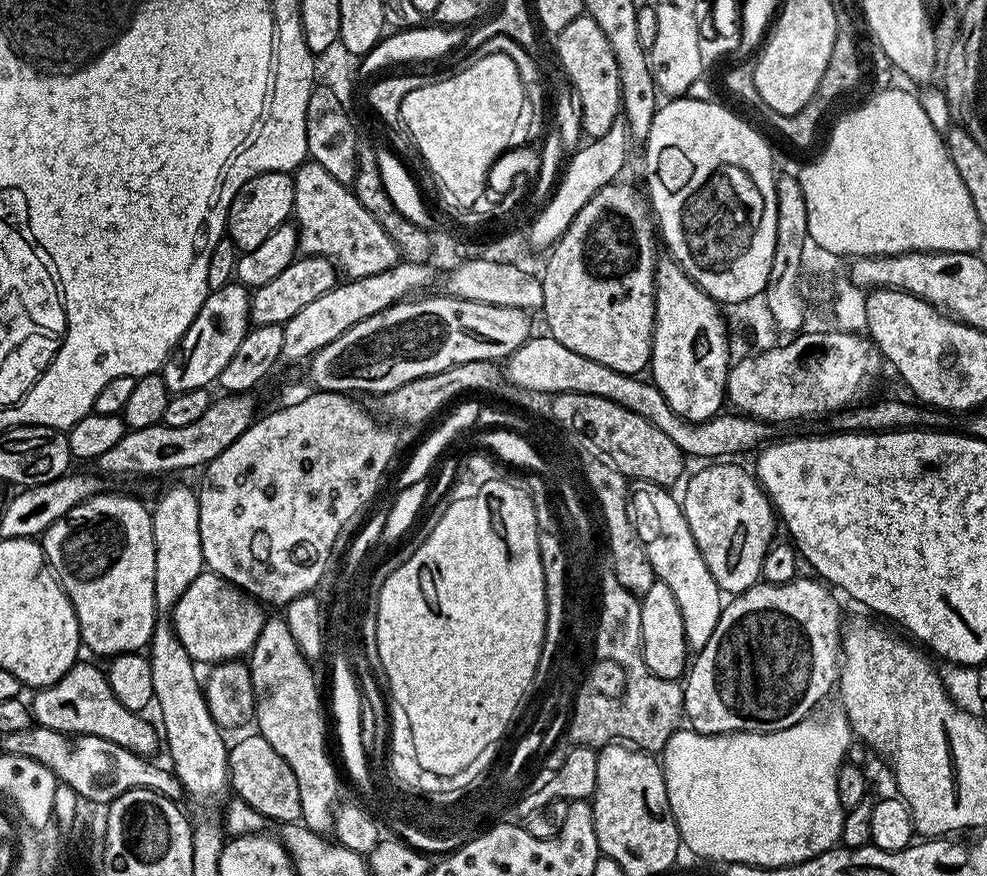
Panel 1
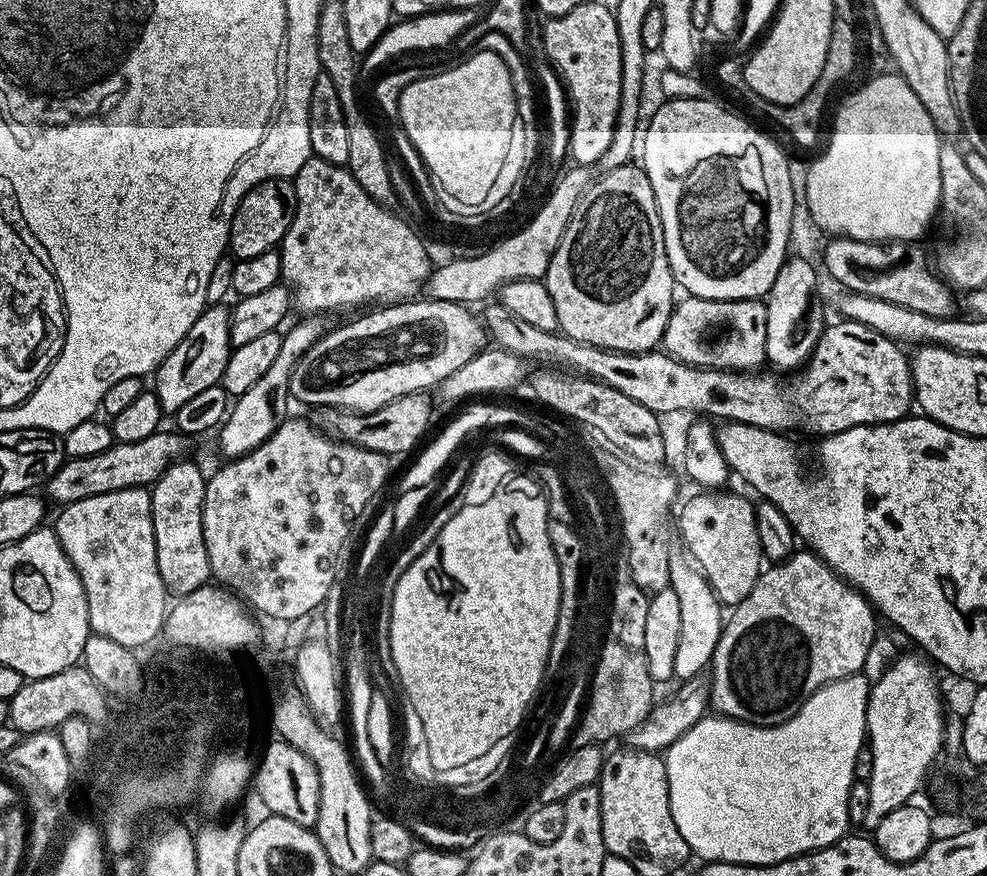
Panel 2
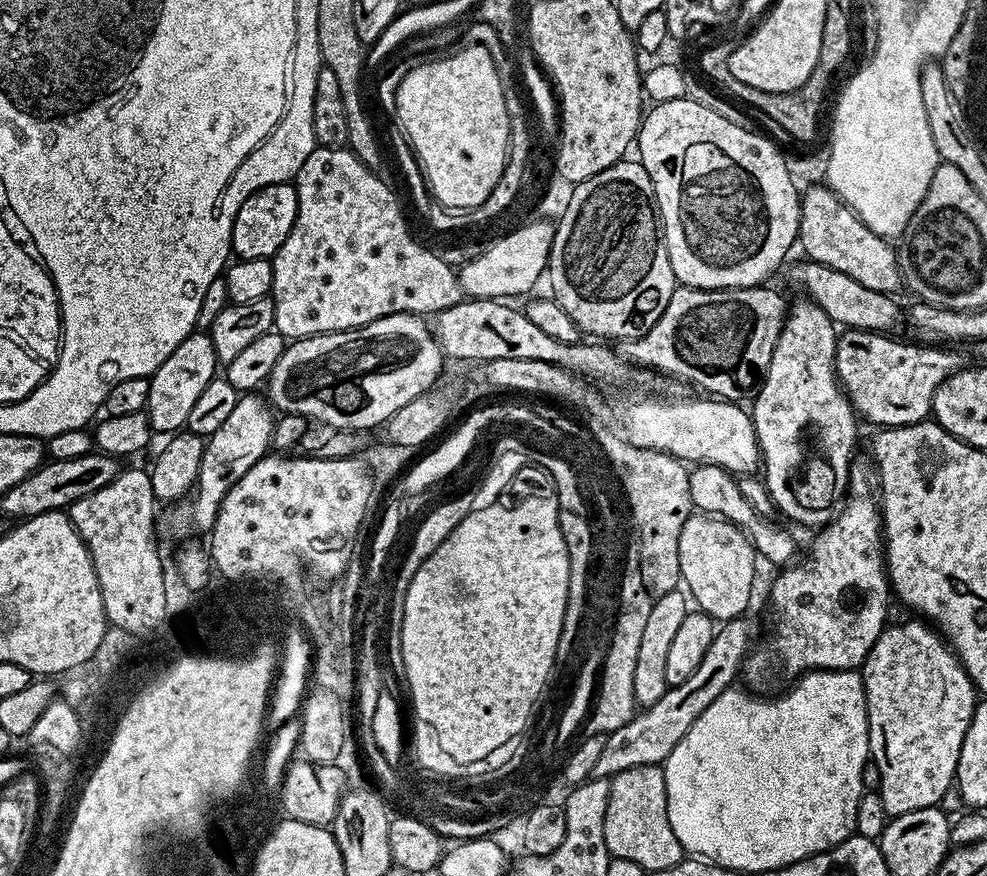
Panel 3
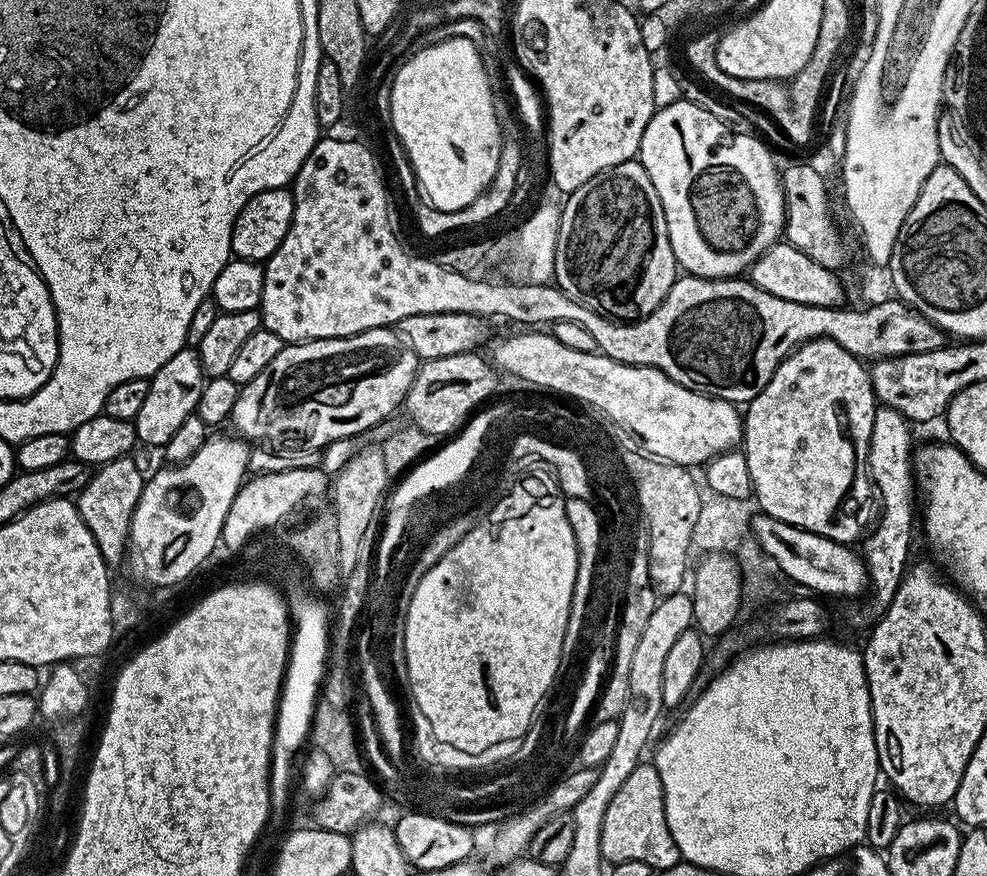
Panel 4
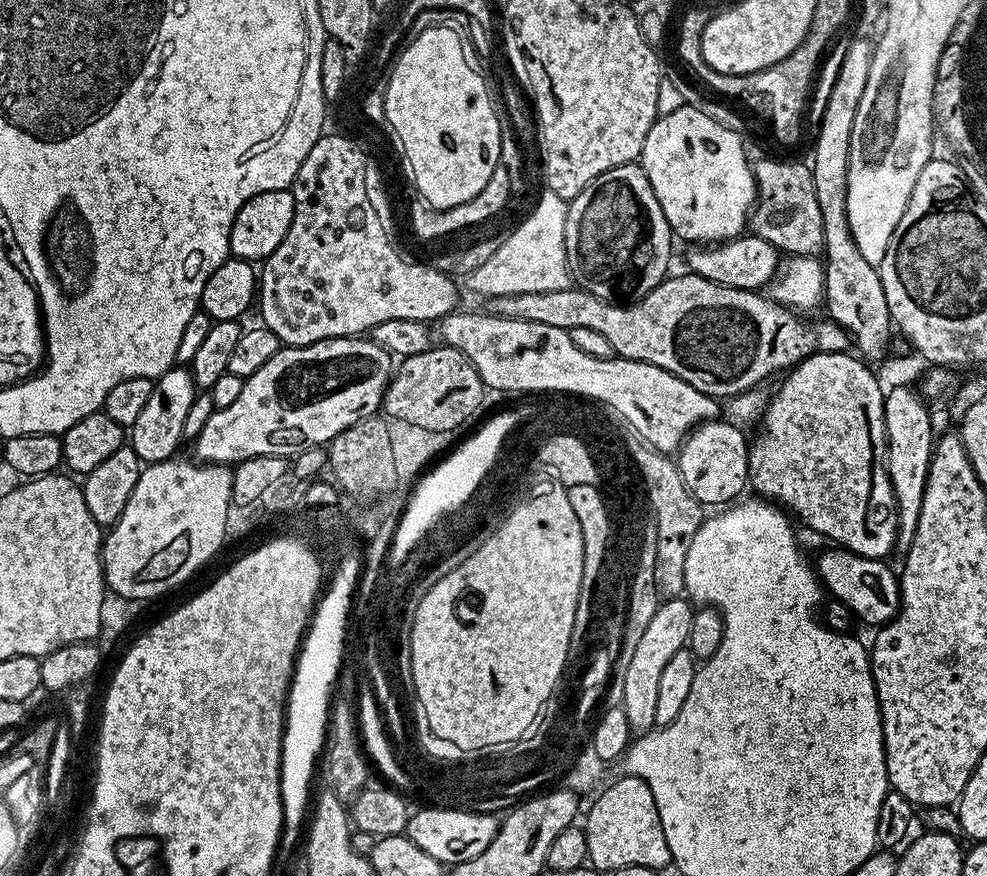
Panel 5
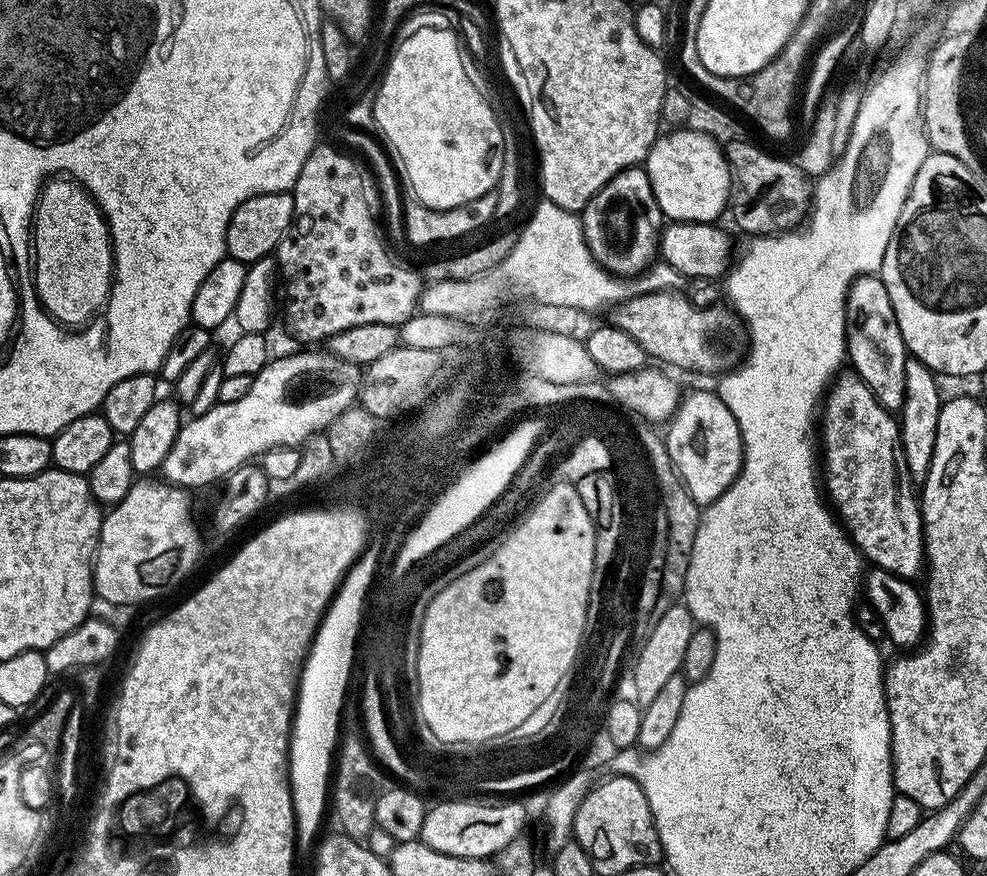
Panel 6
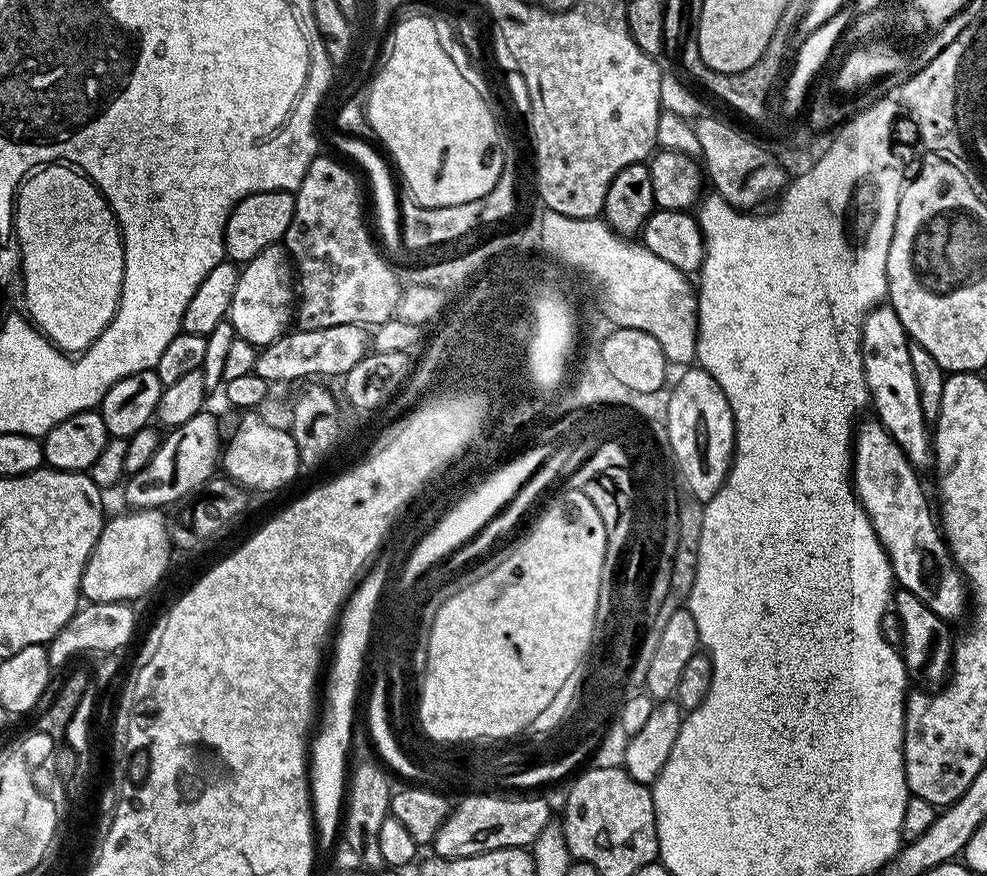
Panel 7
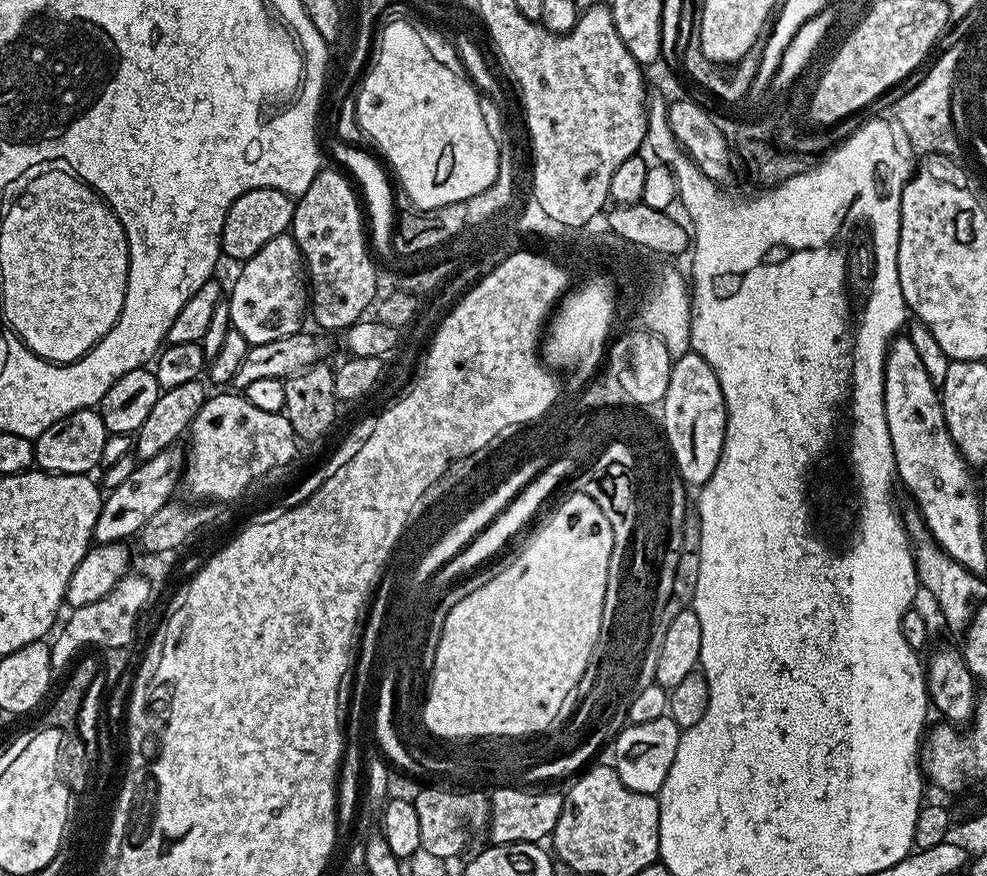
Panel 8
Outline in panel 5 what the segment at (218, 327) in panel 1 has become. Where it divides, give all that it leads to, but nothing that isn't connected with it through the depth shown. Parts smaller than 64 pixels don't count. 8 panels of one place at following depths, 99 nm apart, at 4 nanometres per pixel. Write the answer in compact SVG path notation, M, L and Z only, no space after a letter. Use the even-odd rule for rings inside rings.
M184 366L169 368L155 381L150 402L146 402L142 414L138 414L138 419L130 429L130 446L145 465L171 460L177 455L176 447L184 440L186 413L190 411L197 394L198 389L192 380L191 371Z

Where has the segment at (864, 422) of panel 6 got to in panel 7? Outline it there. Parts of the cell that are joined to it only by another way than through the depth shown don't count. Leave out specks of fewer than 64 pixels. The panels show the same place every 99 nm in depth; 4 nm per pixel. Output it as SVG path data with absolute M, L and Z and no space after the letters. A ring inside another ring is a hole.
M869 418L857 427L854 433L852 487L874 526L874 534L878 534L884 547L895 583L914 594L938 618L954 622L963 612L965 615L969 607L968 585L963 572L952 560L933 505L932 508L928 505L928 496L916 475L917 469L879 420Z

